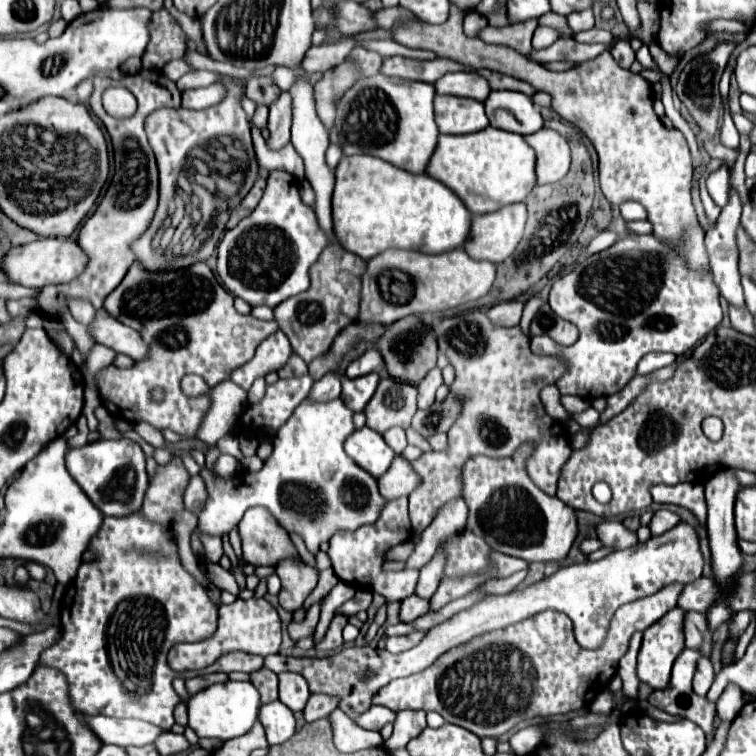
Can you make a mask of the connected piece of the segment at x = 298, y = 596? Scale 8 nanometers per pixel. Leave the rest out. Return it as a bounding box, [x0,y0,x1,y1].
[276,560,318,612]

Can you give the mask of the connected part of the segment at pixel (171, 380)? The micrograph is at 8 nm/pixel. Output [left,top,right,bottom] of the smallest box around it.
[96,262,278,440]

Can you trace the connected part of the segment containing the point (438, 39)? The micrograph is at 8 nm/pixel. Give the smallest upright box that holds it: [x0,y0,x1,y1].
[394,6,710,270]

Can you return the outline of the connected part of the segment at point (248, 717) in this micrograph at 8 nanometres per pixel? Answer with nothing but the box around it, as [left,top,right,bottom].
[186,682,260,740]

